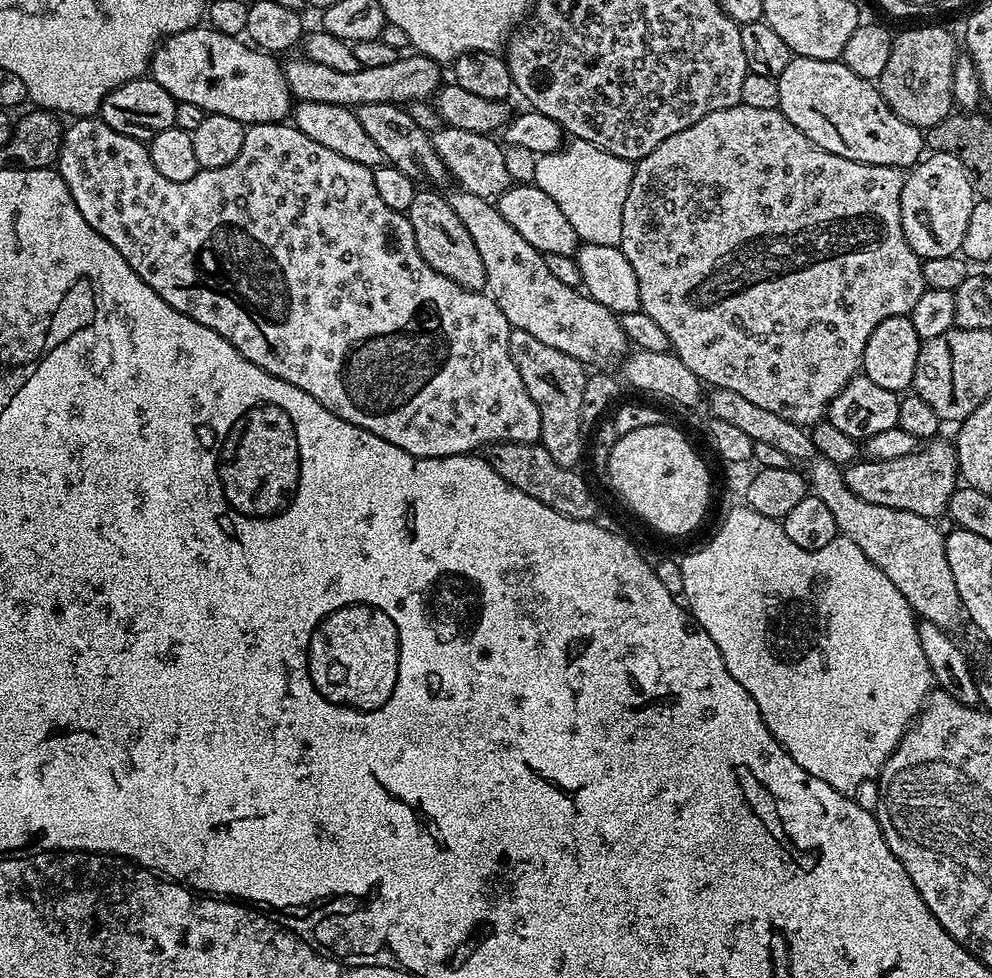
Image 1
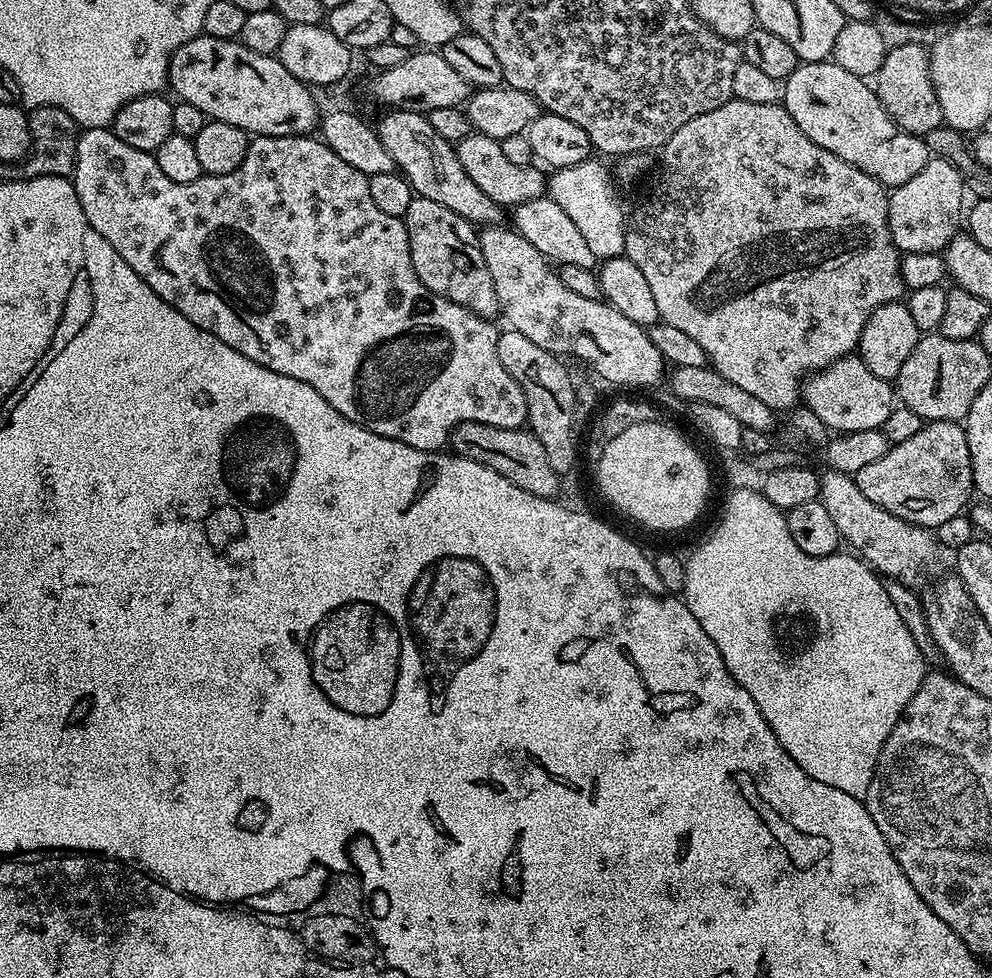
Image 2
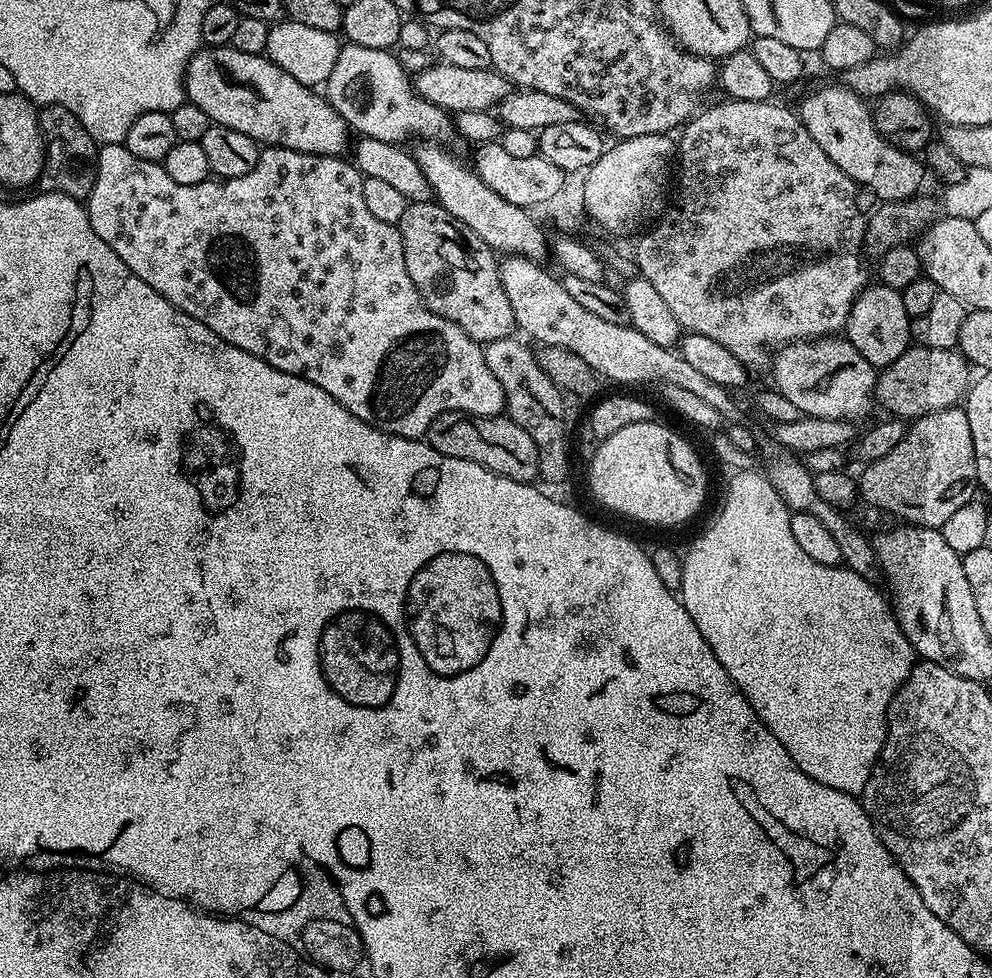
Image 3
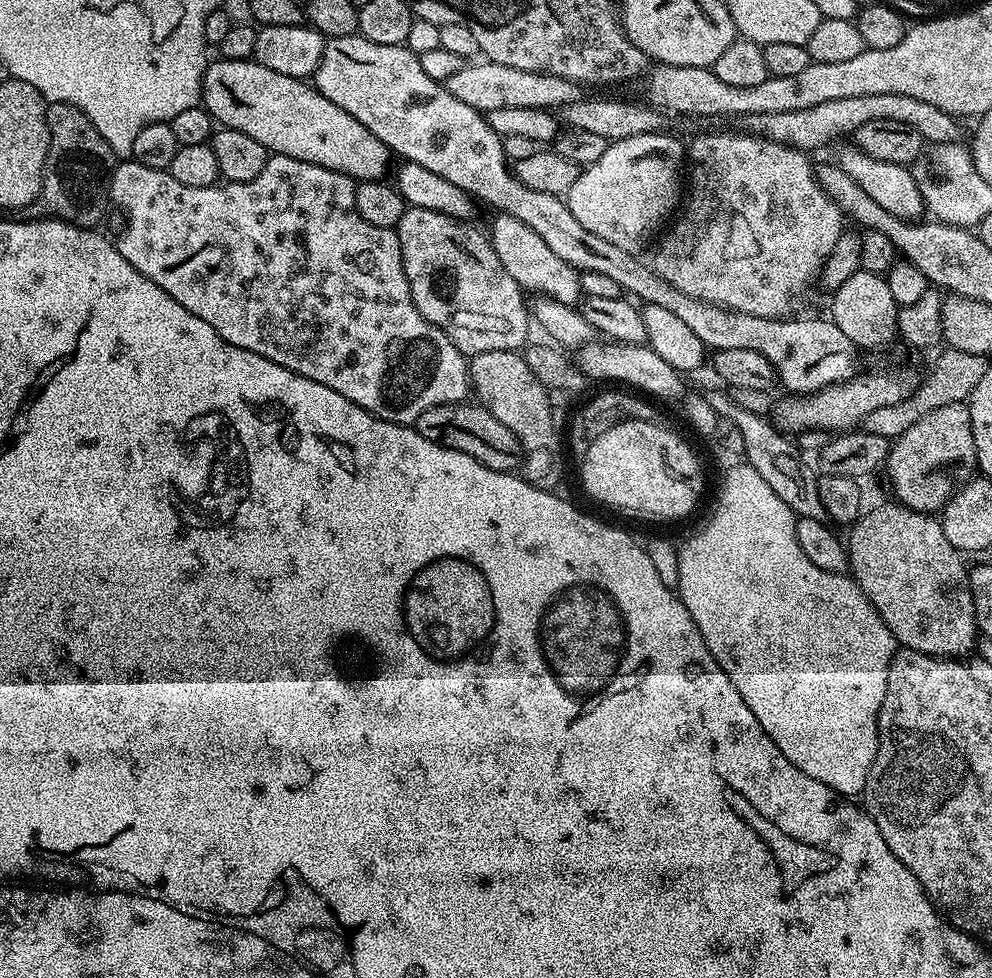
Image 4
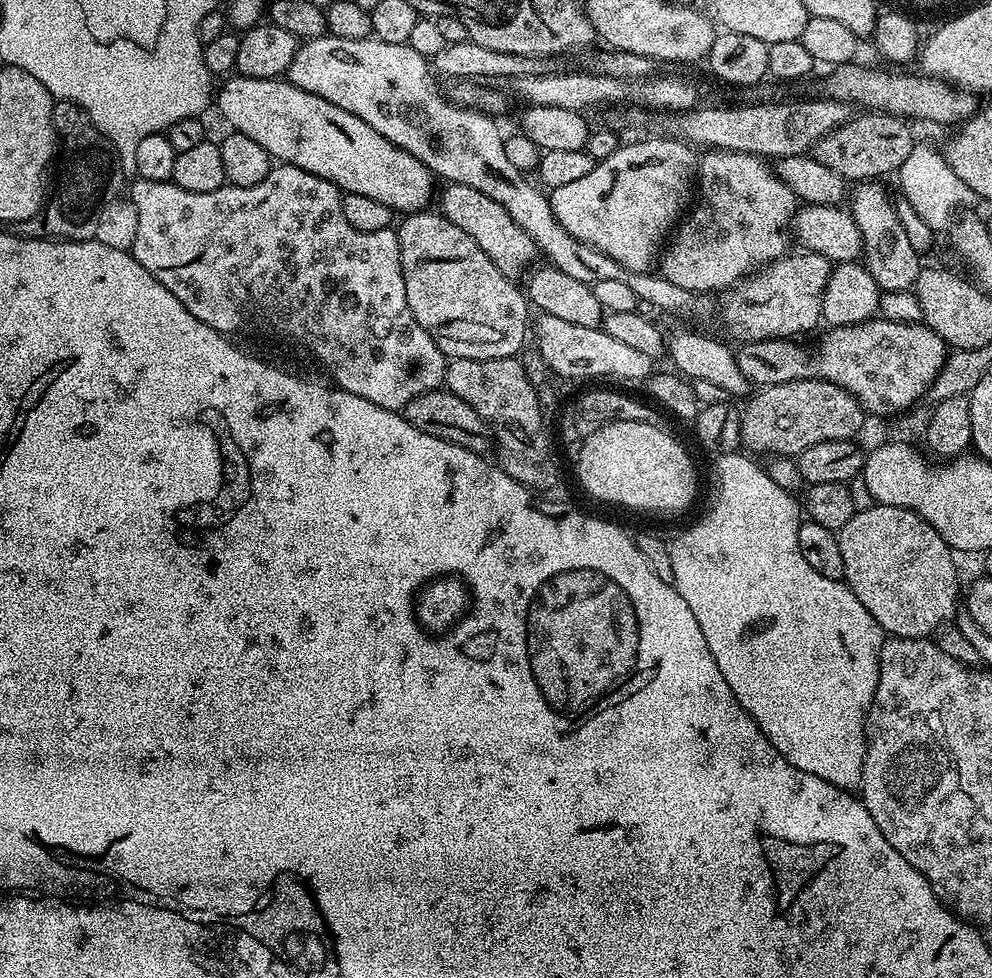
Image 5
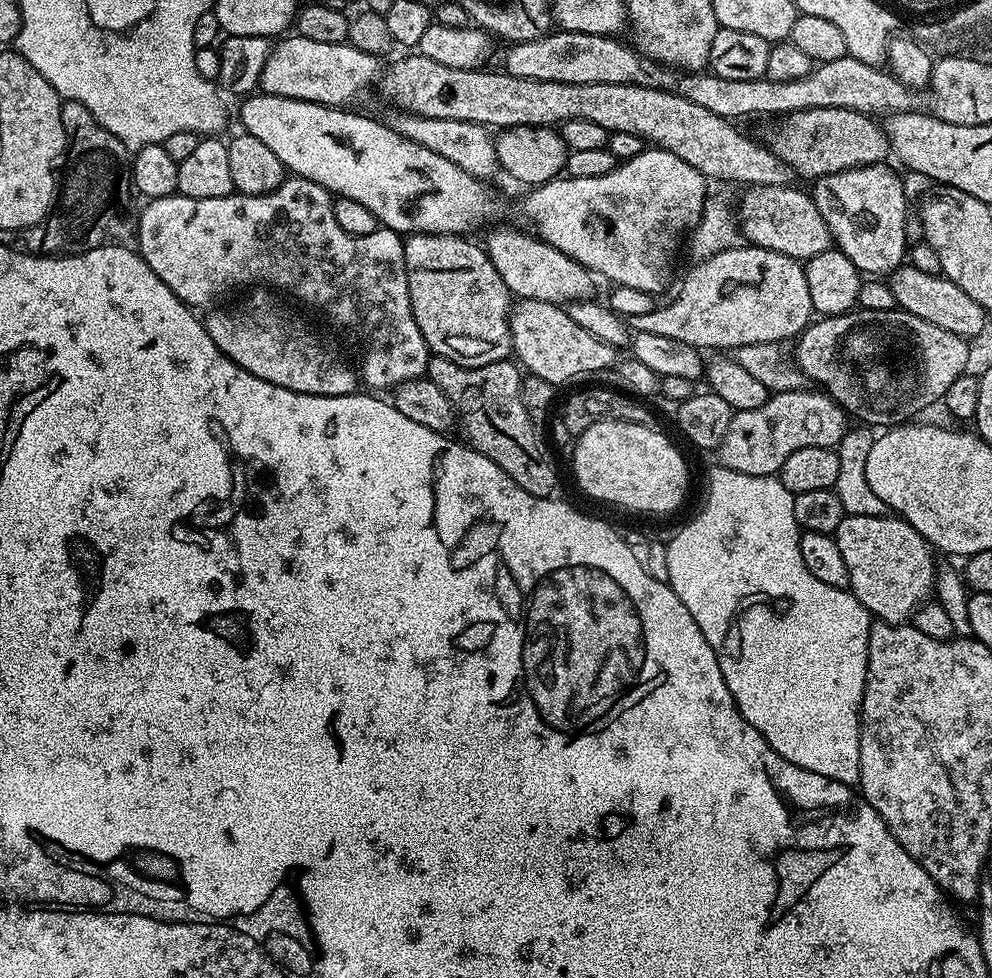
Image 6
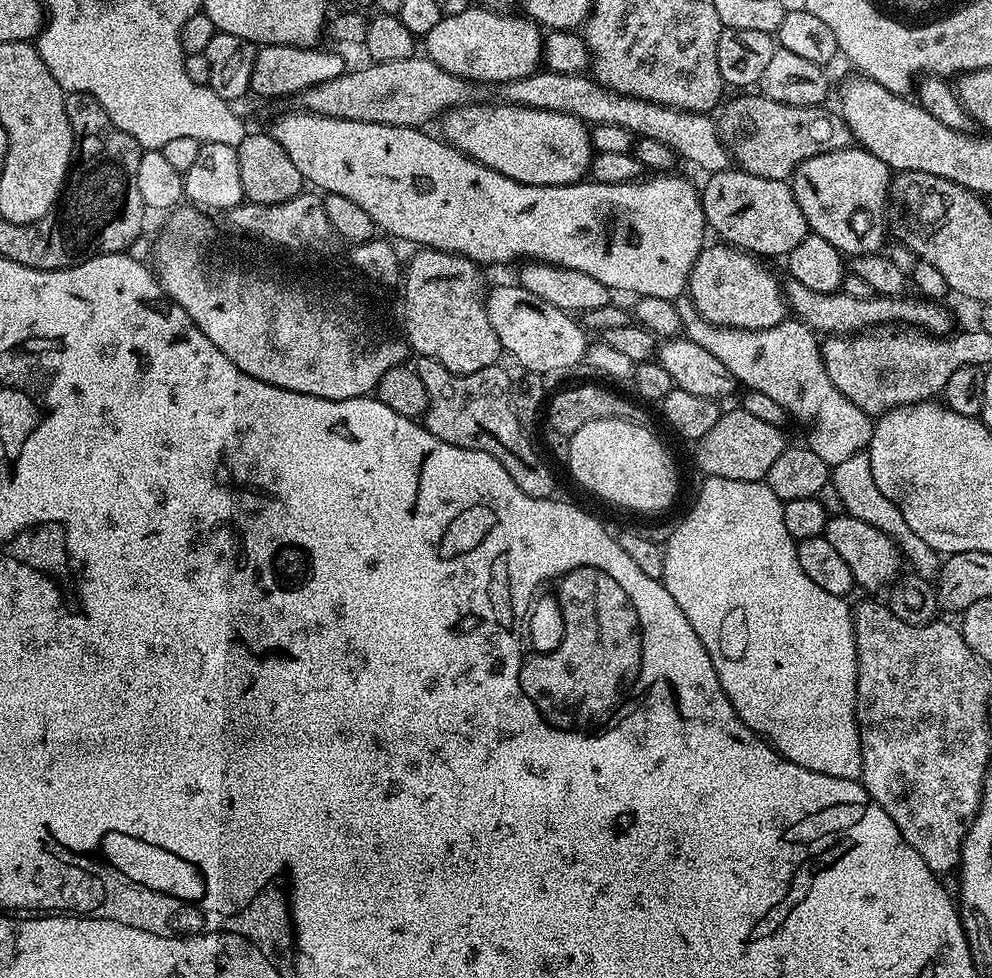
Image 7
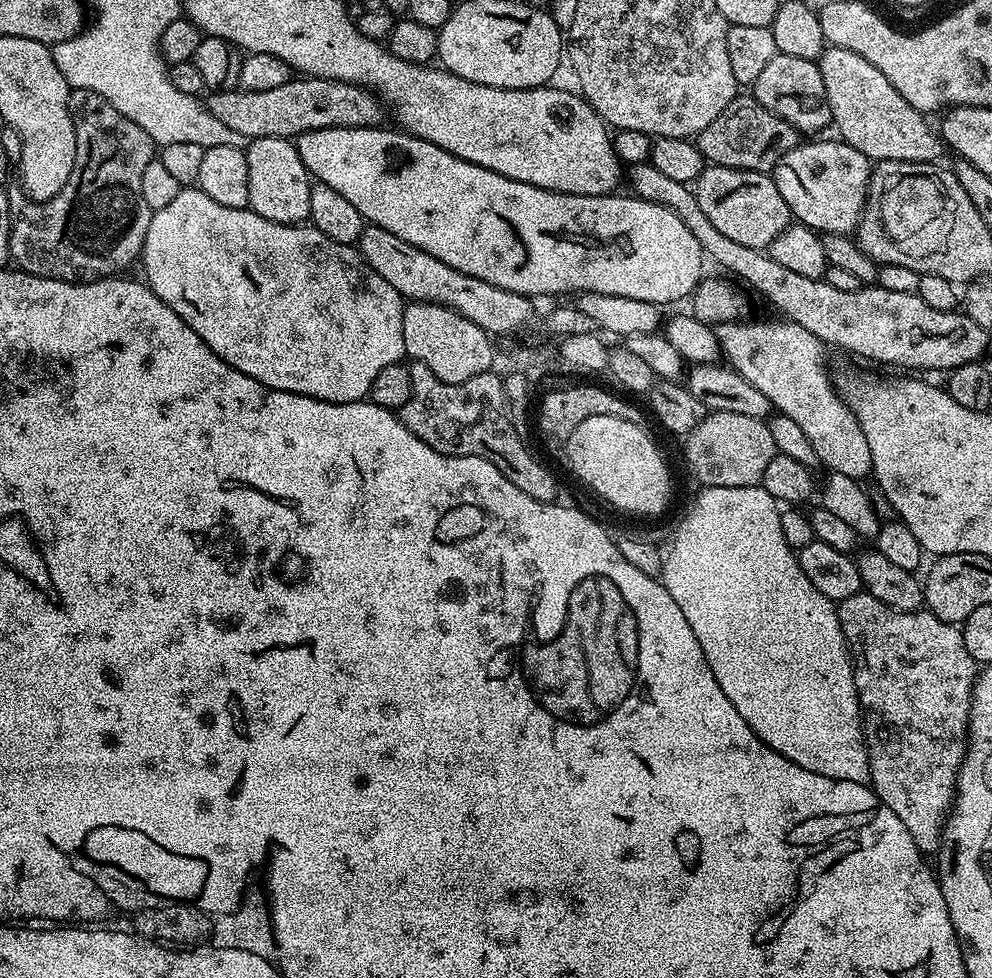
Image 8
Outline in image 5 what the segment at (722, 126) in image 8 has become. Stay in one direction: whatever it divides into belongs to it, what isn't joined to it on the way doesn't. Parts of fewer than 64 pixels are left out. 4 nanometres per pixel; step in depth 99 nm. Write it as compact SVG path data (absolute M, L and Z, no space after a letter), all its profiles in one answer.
M865 111L853 115L842 126L826 134L816 143L814 155L822 166L830 166L846 182L876 182L880 176L899 173L914 143L909 121L886 112Z

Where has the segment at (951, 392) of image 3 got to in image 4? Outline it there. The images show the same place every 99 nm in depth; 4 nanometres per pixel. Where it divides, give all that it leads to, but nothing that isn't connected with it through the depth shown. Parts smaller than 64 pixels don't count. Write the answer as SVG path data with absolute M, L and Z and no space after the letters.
M904 368L901 372L868 372L863 376L863 374L857 374L852 377L852 379L847 380L846 382L838 382L834 386L826 386L822 390L818 390L817 392L806 392L803 394L788 394L785 395L783 398L785 400L777 399L775 401L774 407L770 413L771 419L774 421L777 428L783 430L785 433L788 434L799 434L802 432L826 432L829 434L839 434L841 432L846 432L849 430L856 430L861 427L864 423L864 419L866 418L866 414L871 414L873 410L878 410L882 406L894 406L894 402L902 402L910 398L915 392L916 388L919 387L921 382L921 377L919 375L916 376L916 372L912 368Z

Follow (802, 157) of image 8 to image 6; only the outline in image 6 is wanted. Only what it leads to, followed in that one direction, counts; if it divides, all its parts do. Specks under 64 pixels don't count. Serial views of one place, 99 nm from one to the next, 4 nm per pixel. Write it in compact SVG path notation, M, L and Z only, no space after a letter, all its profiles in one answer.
M887 163L871 164L861 168L842 170L838 174L821 176L815 181L816 189L811 189L813 202L826 218L826 224L832 234L835 247L854 262L861 274L872 278L887 277L895 268L899 268L906 260L906 249L909 247L905 224L910 220L908 215L909 197L904 195L904 182Z

